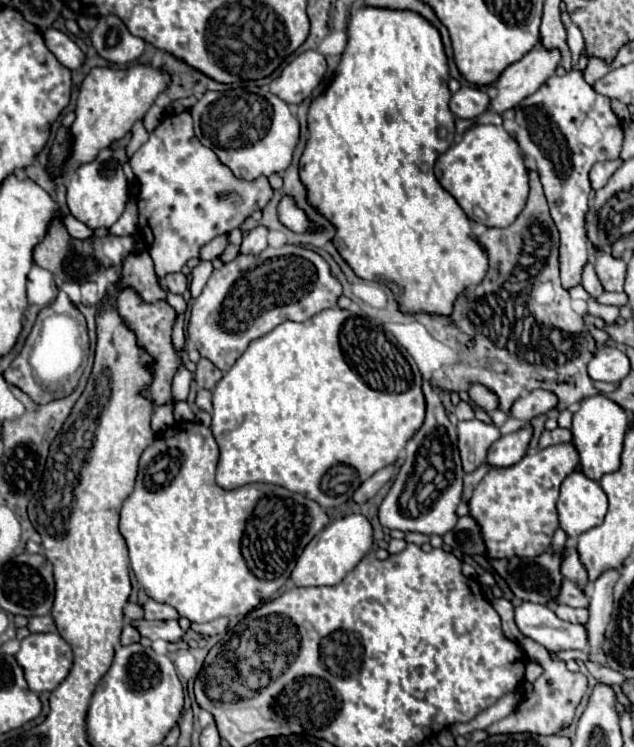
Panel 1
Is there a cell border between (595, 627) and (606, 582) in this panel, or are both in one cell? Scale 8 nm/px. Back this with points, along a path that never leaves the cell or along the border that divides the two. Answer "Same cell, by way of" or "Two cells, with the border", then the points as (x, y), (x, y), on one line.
Same cell, by way of (599, 604)

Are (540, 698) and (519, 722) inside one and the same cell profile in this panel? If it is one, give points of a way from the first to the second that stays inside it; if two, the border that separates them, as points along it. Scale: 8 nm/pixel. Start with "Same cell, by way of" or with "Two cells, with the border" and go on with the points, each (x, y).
Same cell, by way of (537, 714)

